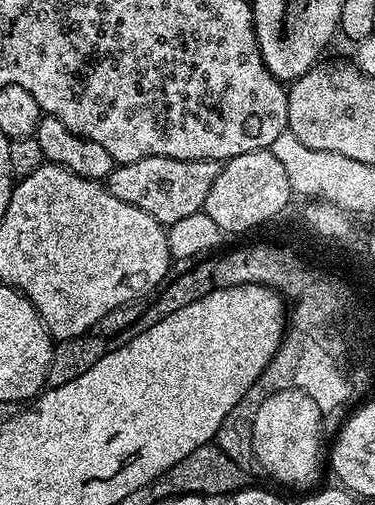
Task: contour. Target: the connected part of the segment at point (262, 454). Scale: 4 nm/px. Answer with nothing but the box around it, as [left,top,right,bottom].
[252,386,328,486]

